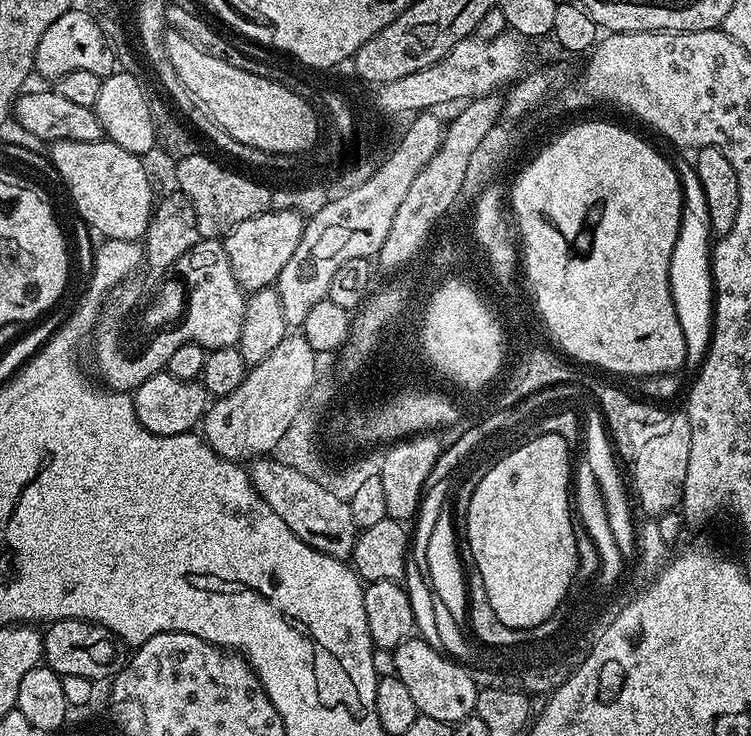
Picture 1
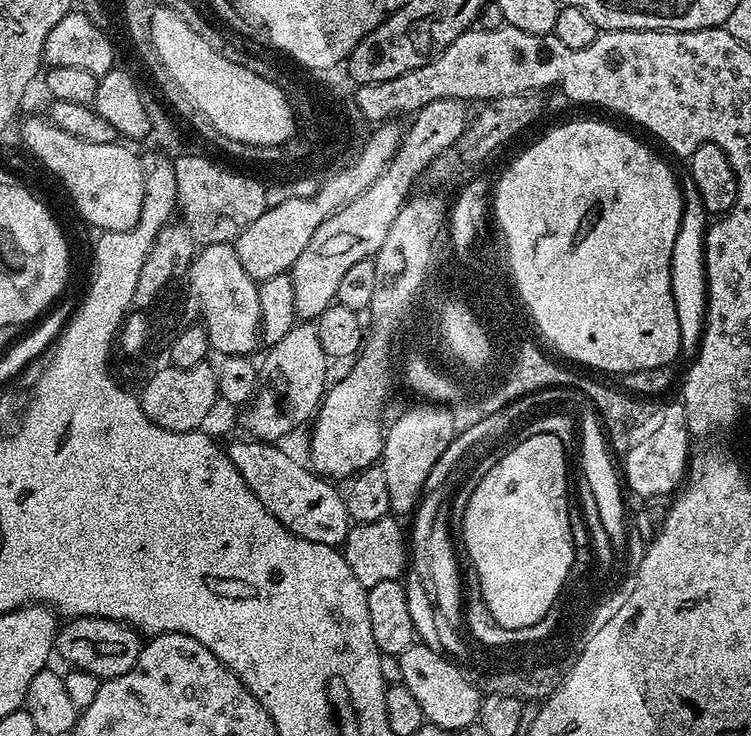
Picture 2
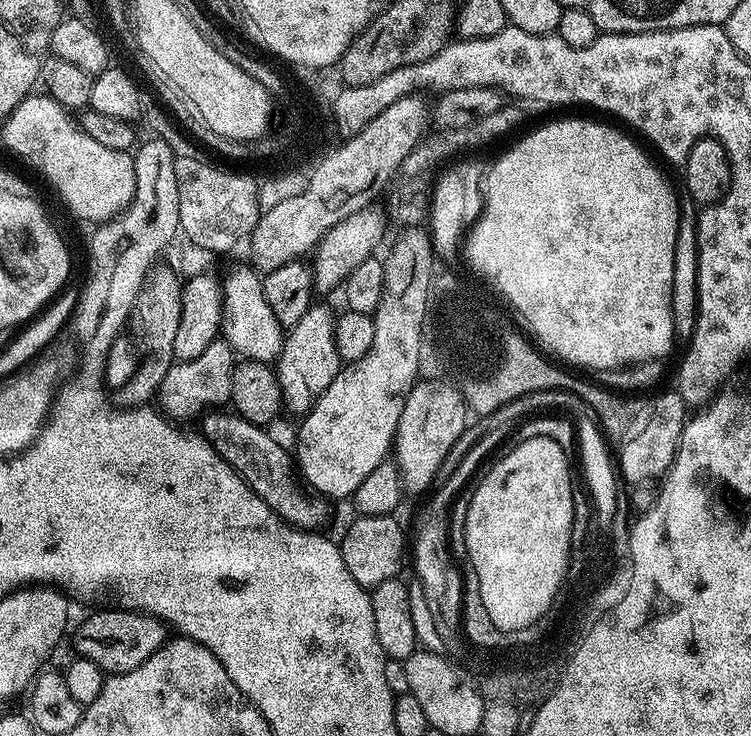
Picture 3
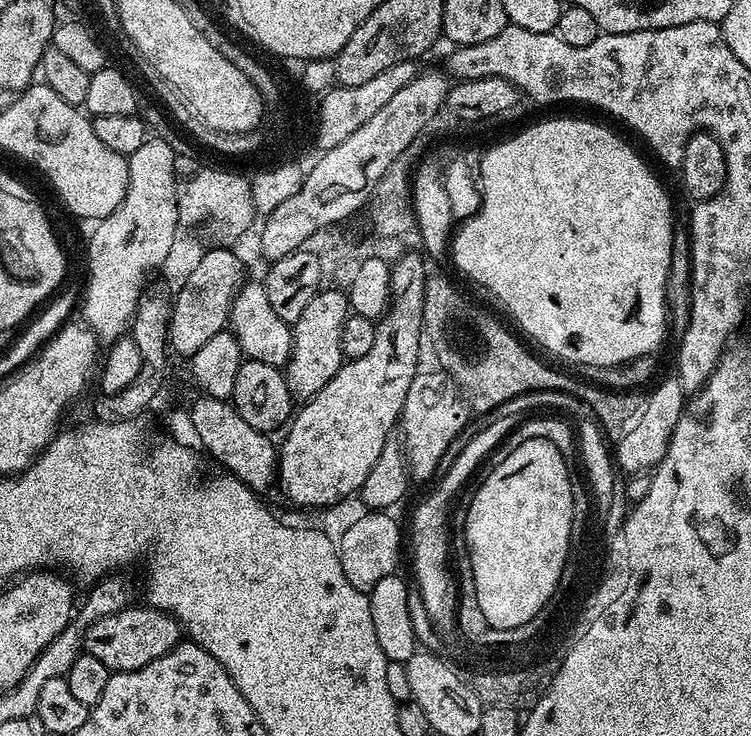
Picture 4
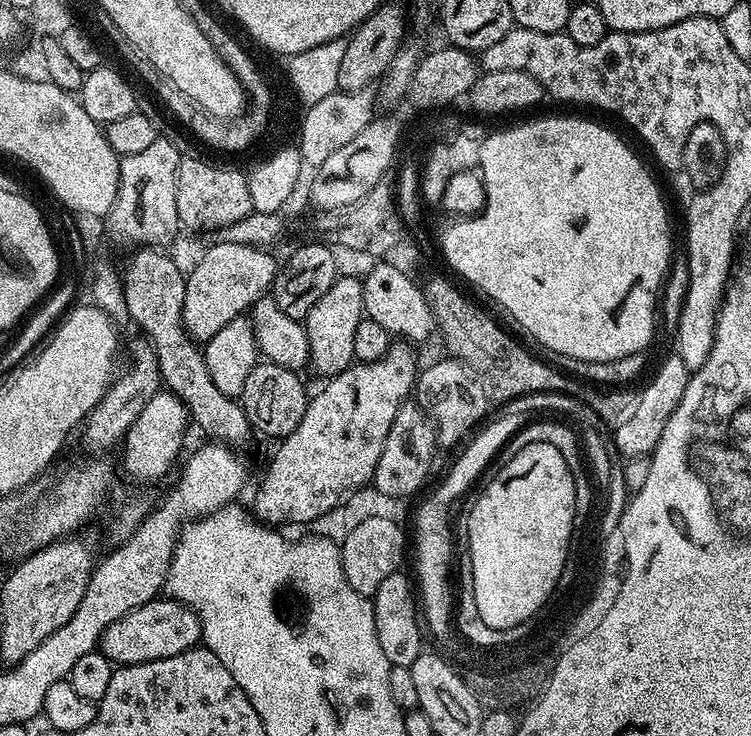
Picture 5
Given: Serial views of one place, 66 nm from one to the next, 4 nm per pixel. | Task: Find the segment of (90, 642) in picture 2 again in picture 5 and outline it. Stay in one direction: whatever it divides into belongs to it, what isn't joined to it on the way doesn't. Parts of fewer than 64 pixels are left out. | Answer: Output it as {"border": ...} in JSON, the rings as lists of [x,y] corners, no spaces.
{"border":[[[157,598],[122,614],[118,622],[110,622],[110,626],[106,626],[106,630],[100,636],[98,650],[106,659],[112,661],[113,665],[127,666],[174,658],[174,654],[182,654],[197,647],[201,640],[200,619],[193,608],[180,603],[179,600]]]}

